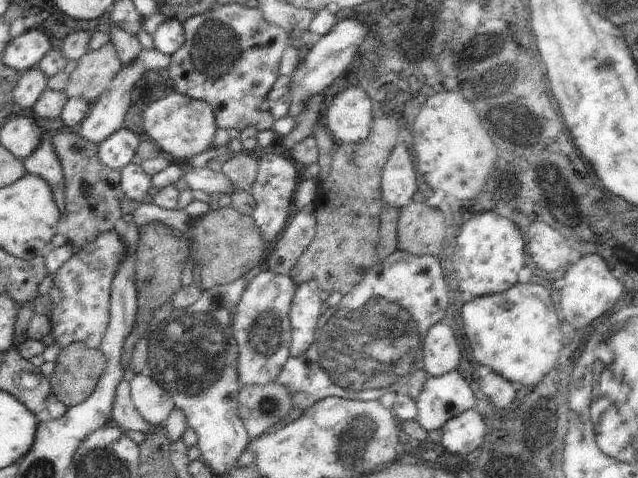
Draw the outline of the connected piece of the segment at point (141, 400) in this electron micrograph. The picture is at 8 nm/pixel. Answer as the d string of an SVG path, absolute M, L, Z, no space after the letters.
M138 373L130 382L131 399L136 410L153 426L160 426L175 407L172 394L166 392L153 378Z

